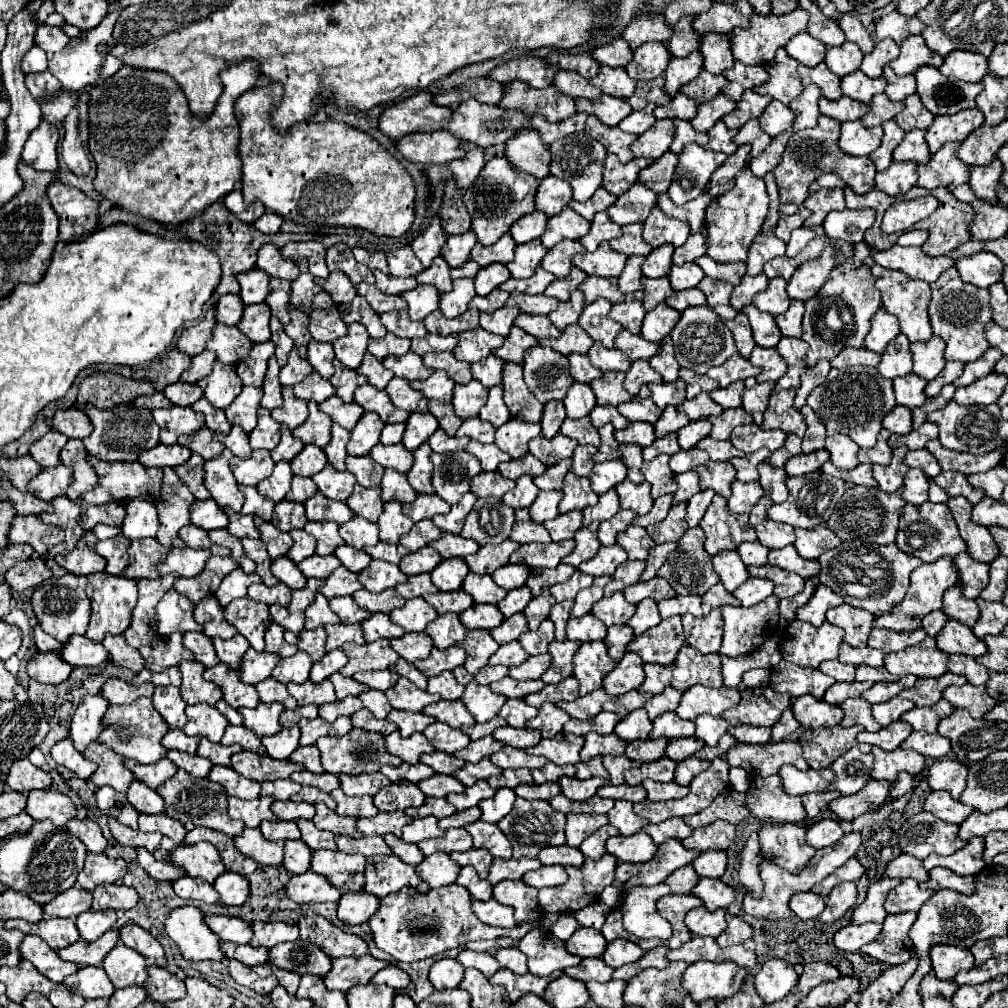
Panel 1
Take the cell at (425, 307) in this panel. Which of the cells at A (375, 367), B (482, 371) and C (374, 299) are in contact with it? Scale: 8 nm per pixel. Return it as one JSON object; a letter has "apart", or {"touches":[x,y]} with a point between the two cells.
{"A":"apart","B":"apart","C":{"touches":[404,301]}}

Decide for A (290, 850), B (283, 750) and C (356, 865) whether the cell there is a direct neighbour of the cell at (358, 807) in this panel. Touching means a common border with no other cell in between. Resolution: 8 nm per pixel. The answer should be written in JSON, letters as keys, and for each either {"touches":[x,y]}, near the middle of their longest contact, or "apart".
{"A":"apart","B":"apart","C":"apart"}

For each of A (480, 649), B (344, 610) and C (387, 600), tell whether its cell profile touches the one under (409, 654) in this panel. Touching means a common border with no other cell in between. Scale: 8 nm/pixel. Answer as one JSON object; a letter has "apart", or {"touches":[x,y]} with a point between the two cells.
{"A":"apart","B":"apart","C":"apart"}

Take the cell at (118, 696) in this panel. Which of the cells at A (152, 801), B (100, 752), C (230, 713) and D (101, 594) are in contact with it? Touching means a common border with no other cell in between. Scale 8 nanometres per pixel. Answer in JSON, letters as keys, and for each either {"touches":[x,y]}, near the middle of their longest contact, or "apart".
{"A":"apart","B":"apart","C":"apart","D":"apart"}

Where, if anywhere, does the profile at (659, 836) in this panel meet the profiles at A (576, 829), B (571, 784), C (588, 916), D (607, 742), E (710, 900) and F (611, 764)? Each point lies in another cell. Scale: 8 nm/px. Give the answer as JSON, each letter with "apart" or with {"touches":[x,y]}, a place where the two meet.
{"A":"apart","B":"apart","C":"apart","D":"apart","E":"apart","F":"apart"}

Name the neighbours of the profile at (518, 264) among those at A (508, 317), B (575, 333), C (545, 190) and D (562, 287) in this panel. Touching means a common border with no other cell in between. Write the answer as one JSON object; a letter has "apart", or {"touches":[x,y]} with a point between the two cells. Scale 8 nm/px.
{"A":"apart","B":"apart","C":"apart","D":"apart"}

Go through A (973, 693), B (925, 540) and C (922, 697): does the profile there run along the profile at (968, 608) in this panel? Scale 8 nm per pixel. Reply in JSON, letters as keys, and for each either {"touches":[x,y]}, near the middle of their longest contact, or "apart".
{"A":"apart","B":"apart","C":"apart"}

